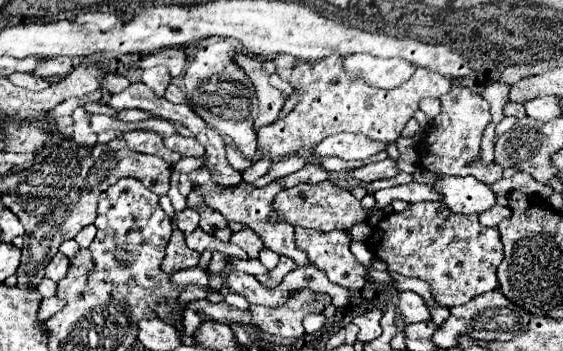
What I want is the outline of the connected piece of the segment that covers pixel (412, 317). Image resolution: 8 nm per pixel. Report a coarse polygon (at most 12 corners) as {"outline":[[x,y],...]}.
{"outline":[[403,292],[397,304],[405,322],[429,322],[423,298]]}

